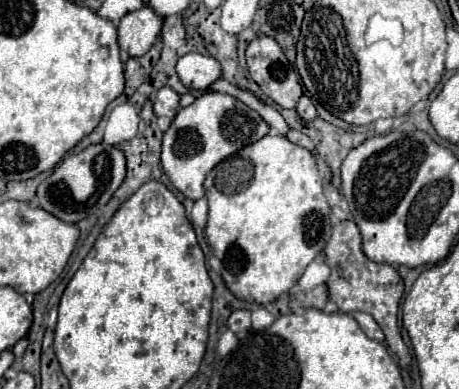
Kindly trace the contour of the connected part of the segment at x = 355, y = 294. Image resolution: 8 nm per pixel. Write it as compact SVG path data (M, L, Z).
M352 218L338 222L332 228L332 236L328 238L324 246L324 262L330 266L330 278L326 282L328 286L328 300L338 306L340 312L368 312L374 316L374 320L380 324L382 332L386 334L388 348L400 358L400 366L410 370L410 356L408 348L402 340L402 334L396 324L400 298L404 294L404 280L398 274L398 270L390 264L378 264L366 258L360 246L360 230Z

